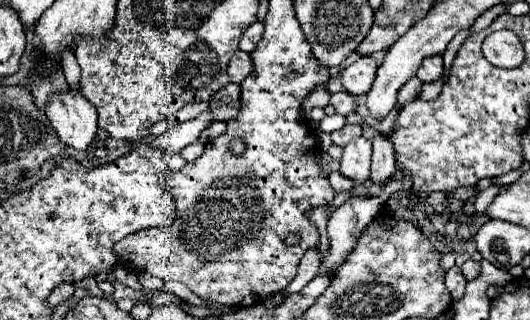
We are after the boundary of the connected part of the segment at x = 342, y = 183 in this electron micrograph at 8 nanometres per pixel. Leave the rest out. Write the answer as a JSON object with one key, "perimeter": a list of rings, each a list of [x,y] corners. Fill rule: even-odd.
{"perimeter":[[[335,171],[335,173],[329,175],[329,183],[331,183],[331,187],[333,187],[335,193],[341,193],[341,191],[349,191],[349,189],[353,189],[353,181],[349,181],[347,177],[341,177],[339,171]]]}

